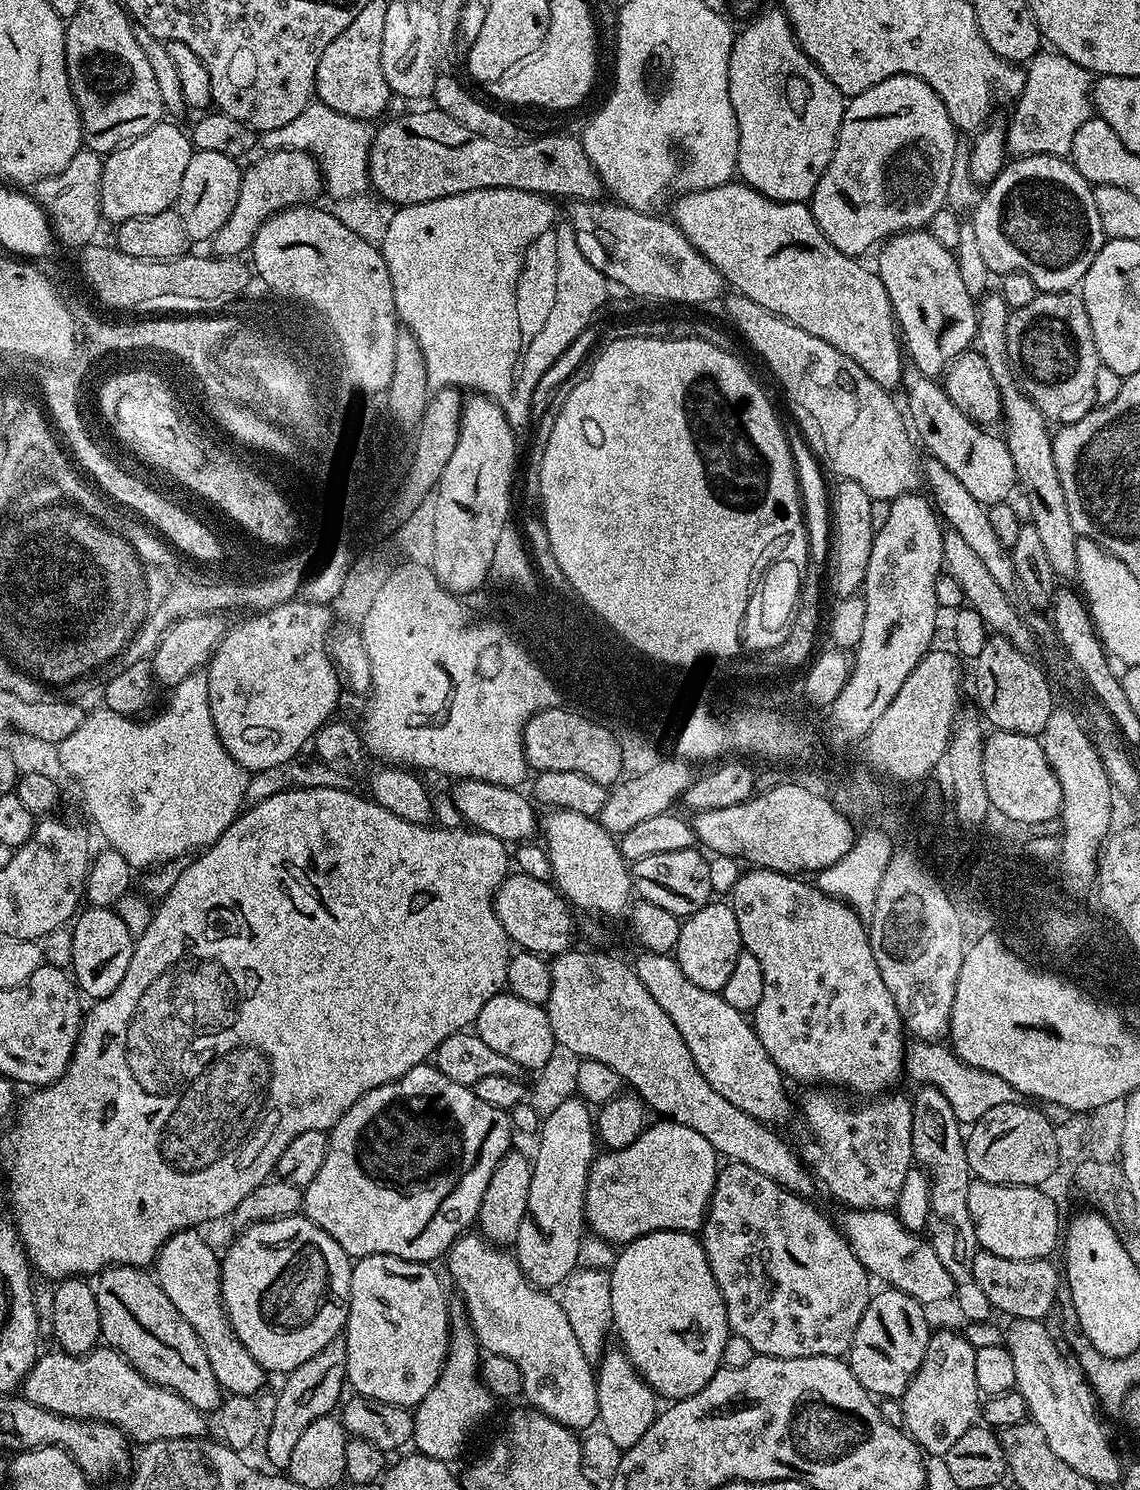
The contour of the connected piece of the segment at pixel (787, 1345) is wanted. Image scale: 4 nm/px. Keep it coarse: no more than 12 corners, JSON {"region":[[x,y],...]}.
{"region":[[728,1162],[698,1239],[757,1354],[843,1357],[870,1277],[839,1227]]}

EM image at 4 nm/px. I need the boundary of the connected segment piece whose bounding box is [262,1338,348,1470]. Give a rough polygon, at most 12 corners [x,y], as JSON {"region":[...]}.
{"region":[[331,1340],[283,1377],[262,1436],[287,1469],[310,1422],[346,1392],[346,1346]]}

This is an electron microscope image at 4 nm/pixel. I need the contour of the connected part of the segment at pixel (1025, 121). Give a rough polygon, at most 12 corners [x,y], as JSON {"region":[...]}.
{"region":[[1027,61],[1006,124],[1013,157],[1062,156],[1093,119],[1093,73]]}

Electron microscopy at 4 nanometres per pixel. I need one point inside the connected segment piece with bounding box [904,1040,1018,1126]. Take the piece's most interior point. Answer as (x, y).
(971, 1091)

